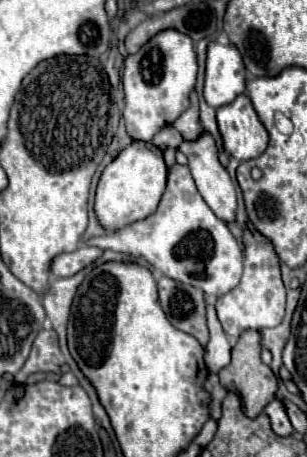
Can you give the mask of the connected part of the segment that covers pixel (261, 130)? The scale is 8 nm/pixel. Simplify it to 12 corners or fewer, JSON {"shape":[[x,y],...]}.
{"shape":[[247,94],[217,110],[223,148],[245,162],[269,134]]}

